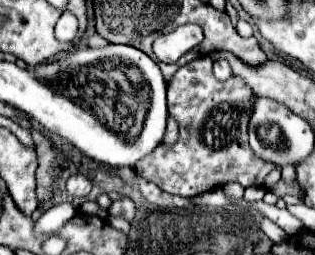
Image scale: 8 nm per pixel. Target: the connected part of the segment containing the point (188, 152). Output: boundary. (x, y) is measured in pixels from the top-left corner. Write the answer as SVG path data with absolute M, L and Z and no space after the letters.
M201 57L193 59L191 63L183 65L167 83L167 107L169 115L177 119L179 123L179 141L173 145L159 145L153 153L149 153L141 163L137 163L135 171L139 177L145 181L153 181L157 187L161 187L167 193L181 195L181 197L191 197L191 195L201 195L209 189L217 189L229 181L237 181L243 187L249 185L263 185L263 179L267 173L275 169L273 163L261 161L253 149L249 147L249 111L253 111L253 91L241 83L241 79L231 77L225 83L217 81L211 71L211 59Z

